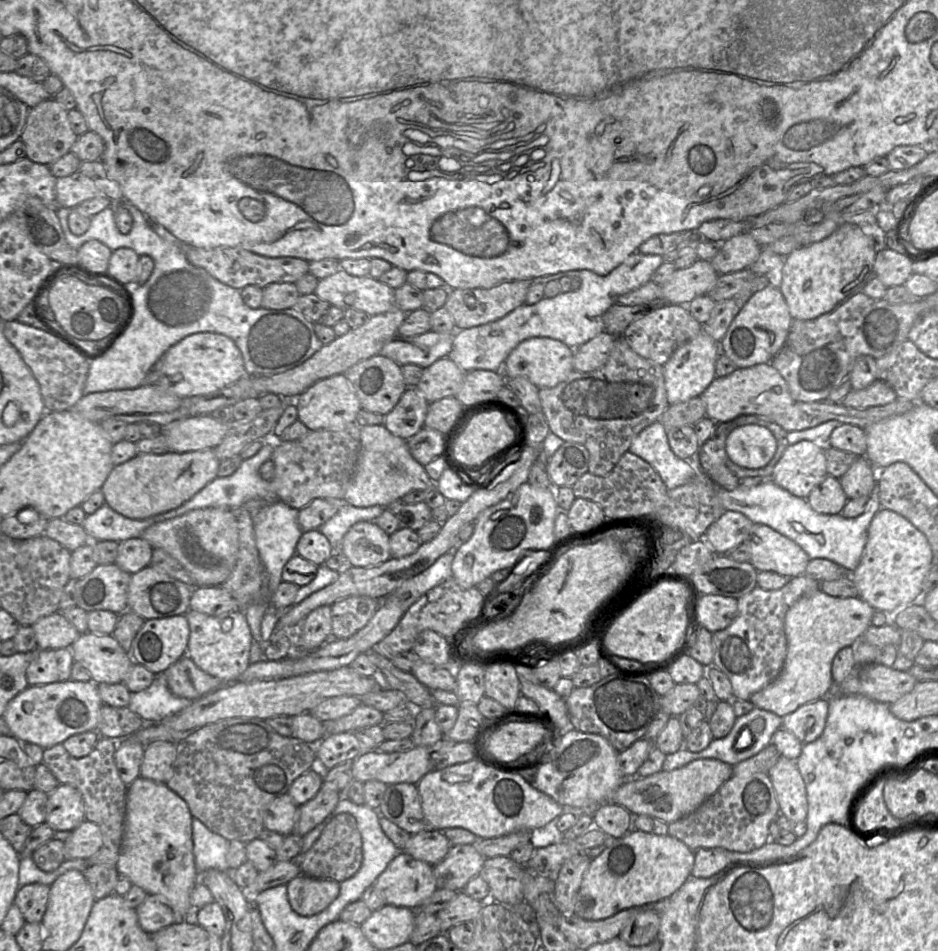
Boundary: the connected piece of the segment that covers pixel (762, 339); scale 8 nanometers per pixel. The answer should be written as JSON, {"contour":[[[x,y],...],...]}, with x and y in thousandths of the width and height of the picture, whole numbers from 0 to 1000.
{"contour":[[[819,299],[805,307],[779,339],[767,360],[768,371],[783,381],[786,387],[821,382],[839,356],[845,334],[833,305]]]}

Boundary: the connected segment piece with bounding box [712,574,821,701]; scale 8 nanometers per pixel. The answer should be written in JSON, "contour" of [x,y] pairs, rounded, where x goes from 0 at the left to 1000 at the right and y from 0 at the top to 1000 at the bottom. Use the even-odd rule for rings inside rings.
{"contour":[[[855,604],[842,608],[829,620],[814,620],[807,616],[786,630],[787,644],[783,652],[773,661],[759,666],[760,699],[778,715],[781,735],[797,737],[804,729],[814,725],[830,711],[839,686],[836,665],[838,645],[851,630],[874,619],[874,613]]]}

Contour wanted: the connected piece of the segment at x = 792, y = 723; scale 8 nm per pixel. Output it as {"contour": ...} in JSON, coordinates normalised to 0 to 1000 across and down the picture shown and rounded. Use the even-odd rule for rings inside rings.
{"contour":[[[882,734],[857,740],[834,755],[834,766],[845,771],[856,782],[865,781],[880,766],[883,744]]]}

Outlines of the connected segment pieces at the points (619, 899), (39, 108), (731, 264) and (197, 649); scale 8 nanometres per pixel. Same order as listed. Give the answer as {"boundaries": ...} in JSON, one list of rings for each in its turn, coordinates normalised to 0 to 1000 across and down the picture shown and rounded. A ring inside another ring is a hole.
{"boundaries":[[[[674,872],[665,879],[655,882],[639,900],[630,904],[613,944],[612,961],[624,967],[642,967],[673,954],[708,946],[737,921],[740,903],[741,896],[713,877],[700,878]]],[[[57,103],[47,105],[31,115],[26,137],[20,145],[27,152],[29,166],[39,171],[53,174],[76,159],[83,142],[76,134],[72,118],[72,115]]],[[[793,243],[773,252],[757,275],[767,289],[785,286],[800,282],[811,263],[812,259],[799,244]]],[[[201,640],[196,647],[203,661],[198,689],[211,702],[235,714],[239,719],[252,717],[267,699],[269,668],[261,642],[255,640],[235,648],[224,648]]]]}

